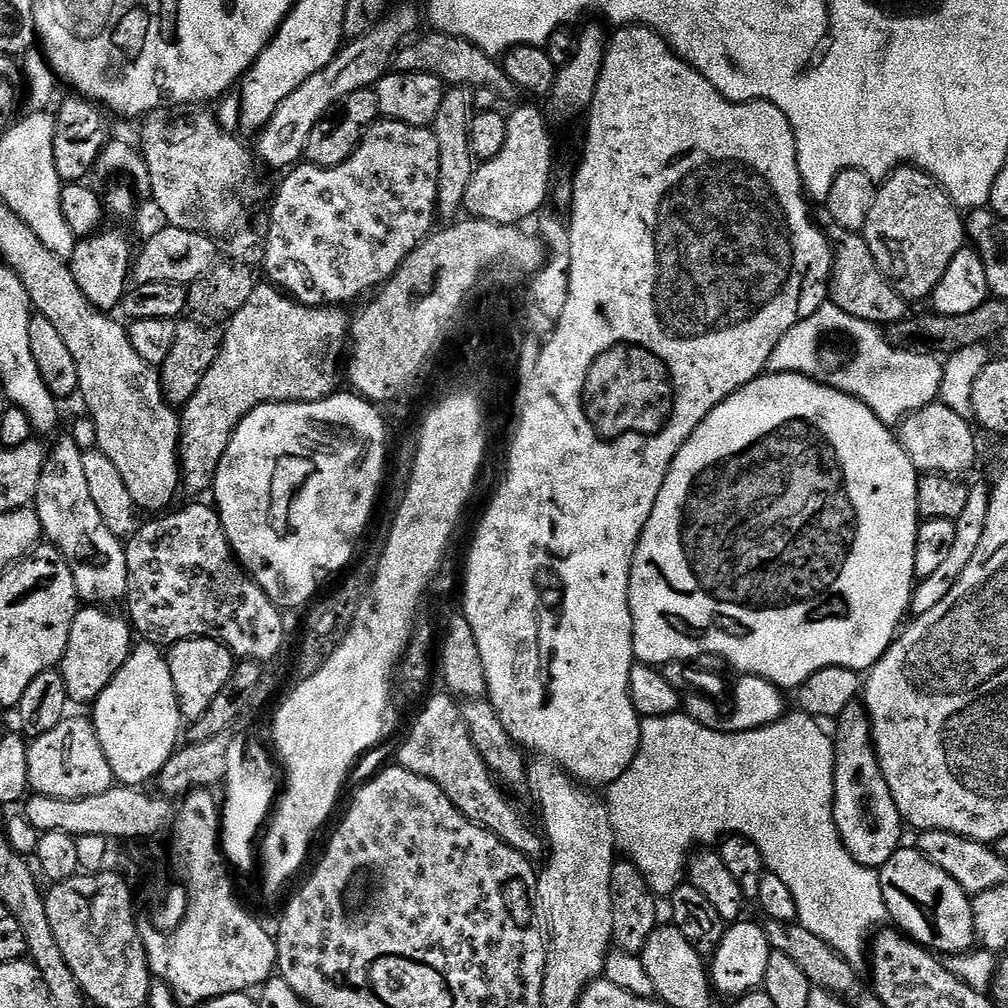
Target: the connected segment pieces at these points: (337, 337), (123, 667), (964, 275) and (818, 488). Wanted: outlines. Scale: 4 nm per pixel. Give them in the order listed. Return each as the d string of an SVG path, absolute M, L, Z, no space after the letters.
M257 286L252 297L227 321L228 333L222 336L214 362L198 386L194 398L183 405L180 417L178 463L182 484L192 492L211 489L220 460L237 426L263 404L311 404L324 402L336 388L336 359L341 359L340 343L350 336L350 316L344 310L305 308L281 294L275 287Z
M152 642L137 645L113 672L112 680L104 687L94 702L93 712L90 712L92 731L104 753L104 760L111 775L124 786L141 786L147 780L157 779L177 751L176 739L182 725L174 680L170 678L165 653L159 652Z
M964 248L953 256L932 292L932 306L940 316L928 314L912 319L909 317L889 325L886 334L888 343L896 347L901 347L903 345L902 342L908 341L910 336L916 334L924 334L932 337L932 340L938 340L943 334L946 334L947 327L953 324L950 318L964 316L967 313L973 312L974 309L978 309L981 305L987 303L989 296L990 289L988 287L987 267L981 255L975 249L972 251Z
M761 374L755 380L751 380L745 388L739 388L734 394L730 394L692 432L691 438L678 450L678 454L672 459L658 487L655 489L656 501L652 504L652 509L648 512L648 521L644 524L644 529L640 532L640 541L636 544L636 553L631 553L632 573L628 576L628 604L626 600L626 612L630 617L630 628L632 624L632 652L637 656L641 665L662 666L660 664L672 664L676 656L681 656L684 660L692 660L695 656L704 656L707 652L713 652L716 656L721 656L732 668L737 668L737 673L746 676L759 676L760 679L775 684L781 690L794 690L799 684L809 680L815 672L822 671L823 668L850 668L853 670L867 670L888 651L890 641L897 635L901 627L900 619L906 615L909 607L908 572L904 569L904 556L900 553L900 531L904 528L904 504L900 501L900 488L896 485L896 480L892 477L892 468L876 453L876 448L852 425L852 420L839 408L832 404L828 397L829 389L824 386L814 387L813 381L803 378L798 374Z

